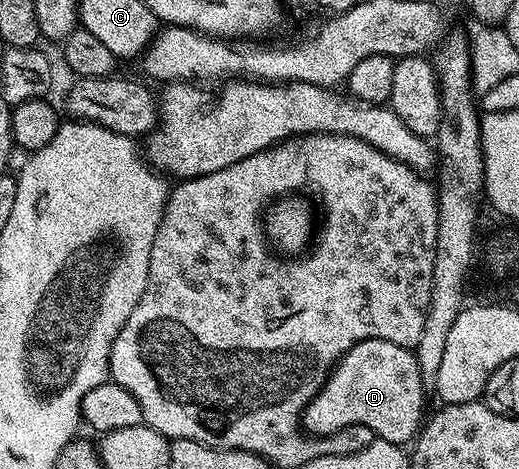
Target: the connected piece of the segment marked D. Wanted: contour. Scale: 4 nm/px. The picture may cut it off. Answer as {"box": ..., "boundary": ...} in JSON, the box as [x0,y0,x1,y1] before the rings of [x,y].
{"box":[302,339,428,446],"boundary":[[[364,339],[352,346],[338,360],[338,364],[323,383],[321,391],[308,403],[308,407],[302,412],[302,429],[307,434],[319,438],[327,437],[329,433],[335,433],[344,427],[363,425],[371,429],[377,440],[405,446],[417,438],[424,424],[424,414],[427,412],[426,393],[428,386],[422,381],[420,363],[416,363],[413,349],[388,343],[388,339]]]}

